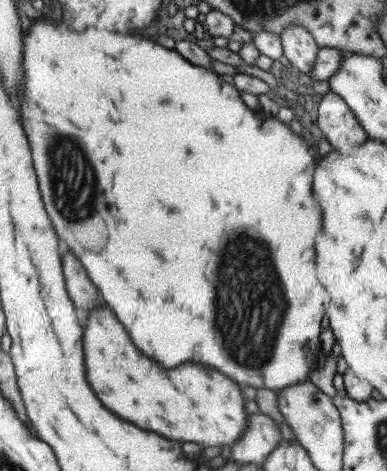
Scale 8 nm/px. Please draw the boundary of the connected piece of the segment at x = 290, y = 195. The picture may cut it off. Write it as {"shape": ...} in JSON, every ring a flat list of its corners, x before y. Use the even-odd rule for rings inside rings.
{"shape":[[43,16,40,19,35,19,31,28,22,34,22,53,24,77,22,78,22,97,20,98,20,102,22,102,20,104,20,118,23,118,22,127,32,152,33,167,45,211,61,240,63,248,69,249,81,261,91,283,98,289,101,300,115,312,115,316,125,326,125,330,129,333,131,340,135,342,135,346,139,350,143,350,145,356,157,360,163,368,175,368,179,364,195,362,195,364,203,364,203,366,209,366,209,368,223,372,227,378,233,379,239,385,247,385,256,389,268,388,278,391,309,380,311,371,317,369,318,356,322,352,319,334,321,334,321,320,325,316,325,306,329,302,329,294,315,276,315,236,321,230,321,208,315,204,315,200,311,196,315,158,309,154,309,147,304,137,296,134,289,125,279,121,279,119,275,120,275,118,269,118,269,128,261,128,263,116,251,110,243,102,240,91,228,79,208,68,194,65,183,58,176,49,167,49,162,45,155,44,153,40,147,40,141,36,123,36,123,34,113,34,109,30,99,30,99,28,89,28,89,30,83,30,79,34,79,32,73,32,73,29,61,30,61,24,57,24,53,20,45,20]]}

